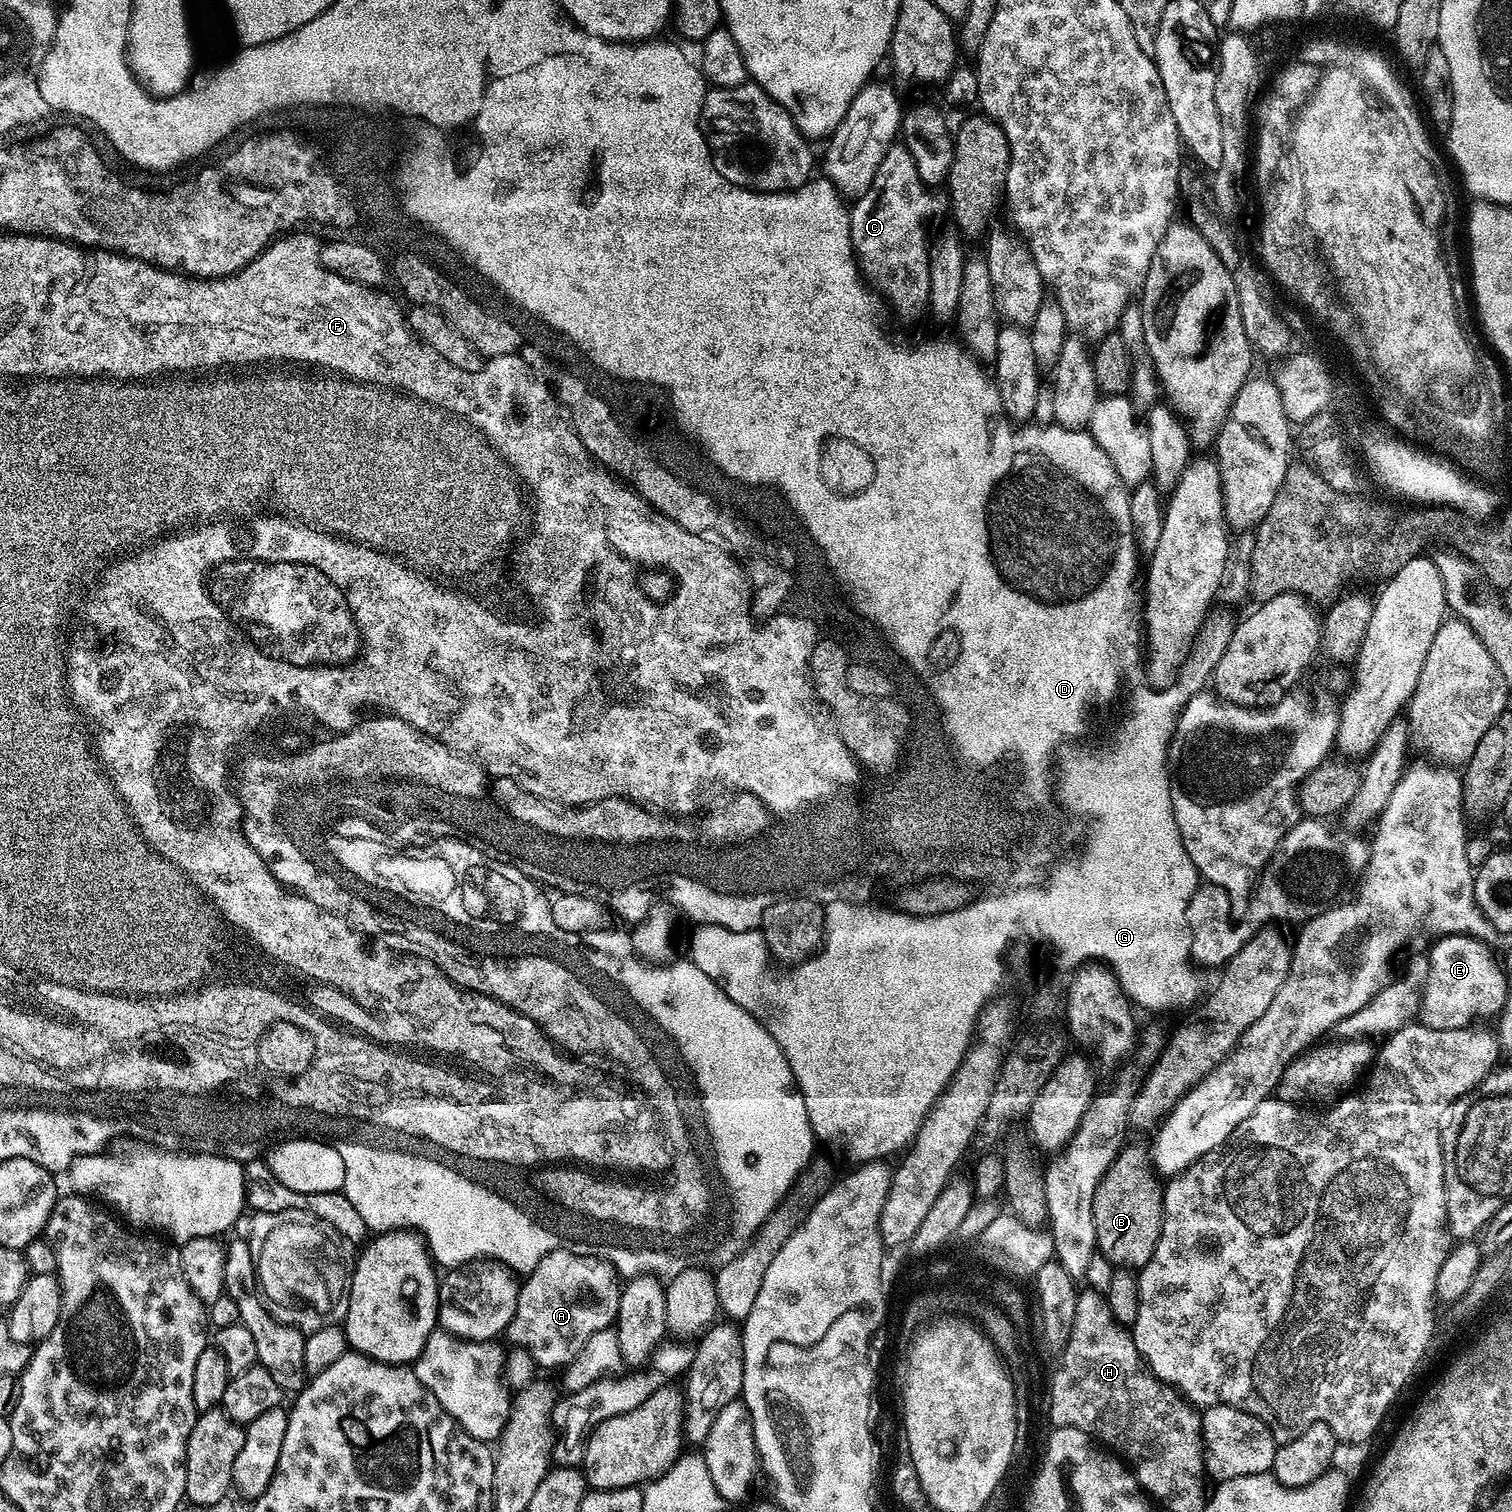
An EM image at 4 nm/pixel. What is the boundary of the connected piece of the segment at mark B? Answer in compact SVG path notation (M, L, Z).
M1132 1144L1129 1148L1120 1148L1094 1190L1093 1216L1094 1230L1097 1231L1096 1247L1114 1266L1139 1270L1152 1261L1164 1225L1164 1189L1147 1147L1144 1149L1140 1144Z

